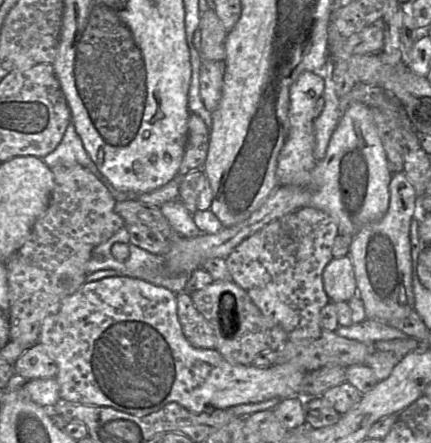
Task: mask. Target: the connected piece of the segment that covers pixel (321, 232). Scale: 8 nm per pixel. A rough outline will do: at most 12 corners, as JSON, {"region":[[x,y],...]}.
{"region":[[304,207],[225,258],[288,341],[321,335],[338,225]]}

